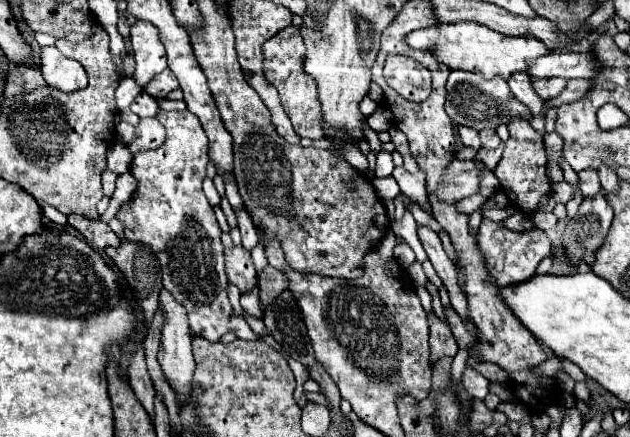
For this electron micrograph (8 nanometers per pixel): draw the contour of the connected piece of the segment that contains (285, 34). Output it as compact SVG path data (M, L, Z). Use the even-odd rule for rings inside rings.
M296 27L282 29L262 45L262 51L264 51L264 75L278 89L280 103L288 113L294 131L300 137L322 139L322 129L318 127L318 91L314 87L314 79L310 79L304 71L302 55L306 53L306 49L300 31Z

